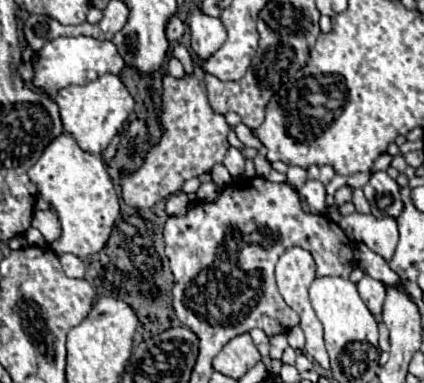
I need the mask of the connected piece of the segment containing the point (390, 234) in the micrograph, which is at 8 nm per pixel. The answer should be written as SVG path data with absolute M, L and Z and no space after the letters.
M329 206L327 216L333 222L337 222L351 240L363 242L373 252L383 256L387 262L393 258L399 242L397 220L393 216L373 216L373 214L359 214L359 212L343 216L337 206Z

